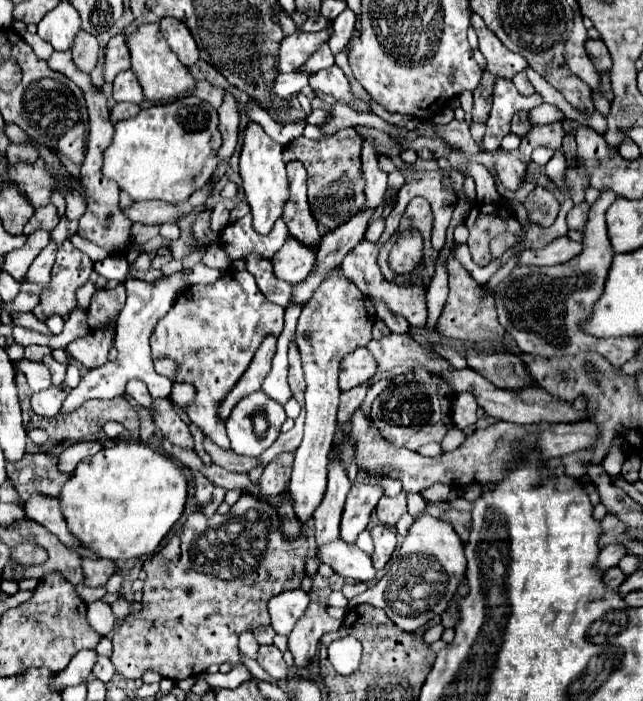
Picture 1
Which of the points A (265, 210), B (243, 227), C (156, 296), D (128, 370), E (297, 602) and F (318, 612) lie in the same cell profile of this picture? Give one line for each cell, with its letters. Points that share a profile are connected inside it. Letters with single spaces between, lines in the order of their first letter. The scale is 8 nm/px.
A
B
C D
E
F

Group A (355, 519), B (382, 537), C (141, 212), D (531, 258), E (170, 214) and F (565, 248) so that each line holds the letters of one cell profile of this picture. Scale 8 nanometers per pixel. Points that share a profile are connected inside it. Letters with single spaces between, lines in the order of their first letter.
A
B
C E
D F

